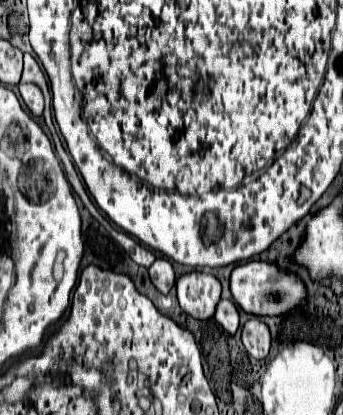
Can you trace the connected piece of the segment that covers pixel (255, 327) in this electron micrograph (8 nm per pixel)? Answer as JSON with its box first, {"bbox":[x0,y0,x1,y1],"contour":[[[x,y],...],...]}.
{"bbox":[242,319,270,359],"contour":[[[258,319],[246,321],[242,327],[242,343],[244,343],[248,355],[252,355],[254,359],[264,359],[270,349],[270,331],[268,331],[266,323],[262,323]]]}

